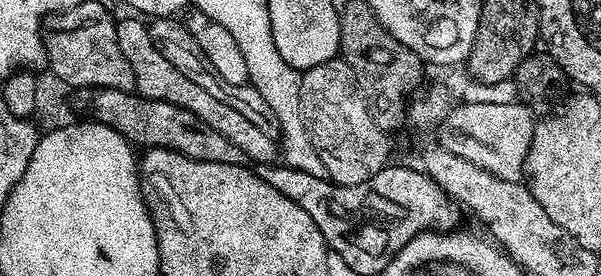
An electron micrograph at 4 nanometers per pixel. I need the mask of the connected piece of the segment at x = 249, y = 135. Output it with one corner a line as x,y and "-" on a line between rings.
140,18
132,19
136,20
117,19
116,33
118,34
118,46
122,46
122,55
126,58
126,62
130,62
130,70
134,70
135,91
148,100
170,102
174,106
194,114
194,118
206,122
206,126
210,126
210,130
218,130
218,134
222,134
222,138
229,140
241,157
249,156
253,160
253,162
251,161
253,165
271,165
278,156
277,141
273,137
272,141
259,128
261,125
257,121
246,118
239,110
234,110
234,106
226,106
226,102
218,102
218,98
214,98
214,94
206,94
206,90
202,90
202,86
198,86
198,82
190,82
190,78
186,78
186,74
182,74
182,70
178,70
178,66
170,66
170,62
166,62
166,58
162,58
162,54
148,37
148,24

